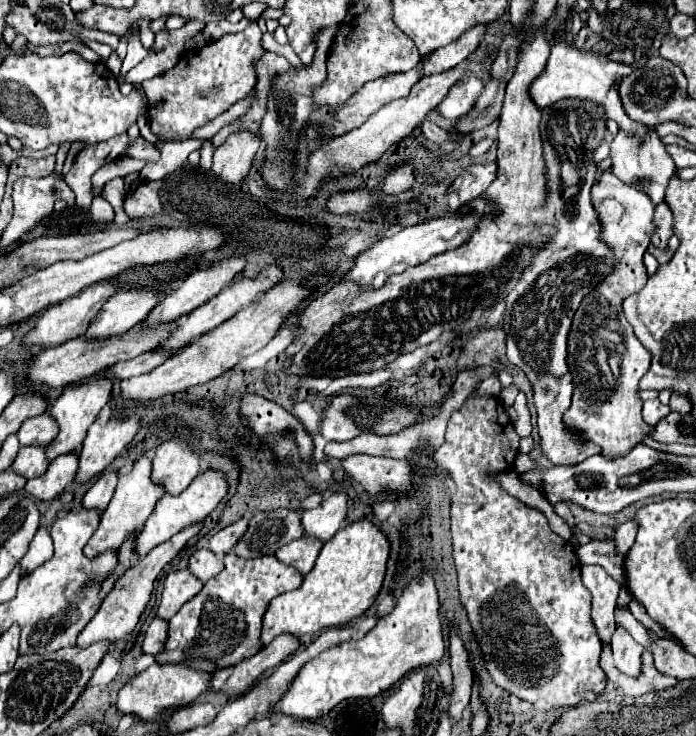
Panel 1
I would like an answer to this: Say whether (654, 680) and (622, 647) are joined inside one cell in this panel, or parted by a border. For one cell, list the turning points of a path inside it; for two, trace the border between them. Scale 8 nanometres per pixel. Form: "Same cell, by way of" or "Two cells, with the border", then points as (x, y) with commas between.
Two cells, with the border (610, 645), (617, 669), (622, 674), (630, 676), (630, 678), (637, 678), (641, 674), (641, 655), (644, 650)

